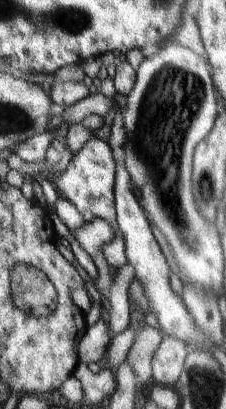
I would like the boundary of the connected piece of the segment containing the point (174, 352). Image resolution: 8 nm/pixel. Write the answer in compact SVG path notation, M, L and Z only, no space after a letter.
M163 335L151 362L154 380L160 386L173 387L182 374L189 351L190 349L181 340Z

